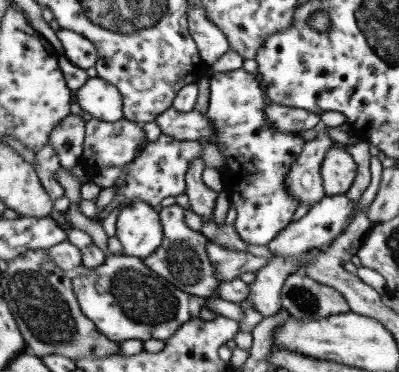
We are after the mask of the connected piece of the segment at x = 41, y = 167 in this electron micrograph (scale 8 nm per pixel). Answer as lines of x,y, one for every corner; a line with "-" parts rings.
49,144
41,147
35,153
35,161
33,161
32,167
51,201
64,196
63,187
55,181
55,170
59,170
61,165
59,164
55,150

